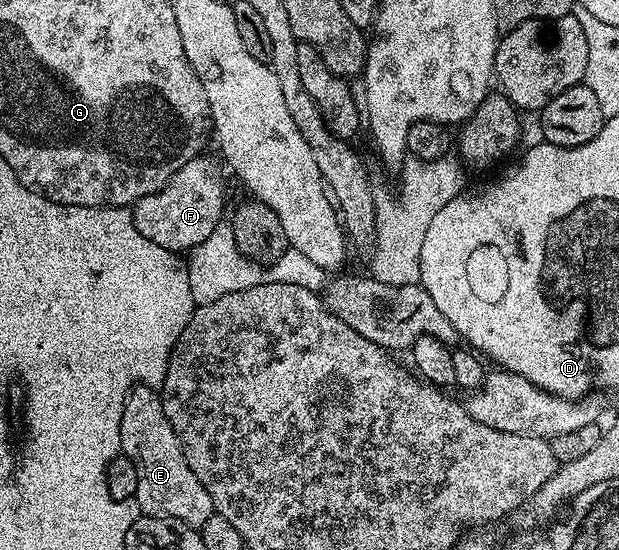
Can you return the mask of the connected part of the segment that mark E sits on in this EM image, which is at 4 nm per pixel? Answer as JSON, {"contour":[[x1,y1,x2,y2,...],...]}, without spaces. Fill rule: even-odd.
{"contour":[[137,384,125,398,125,406,121,414,121,452,133,462,133,470,137,470,137,490,134,499,139,504,140,513,149,516,172,516,188,524,190,528,202,529,203,523,210,516,216,515,213,502,209,498,209,490,197,482,197,474,189,470,189,462,185,462,185,454,181,450,181,442,163,413,162,395,150,384]]}

